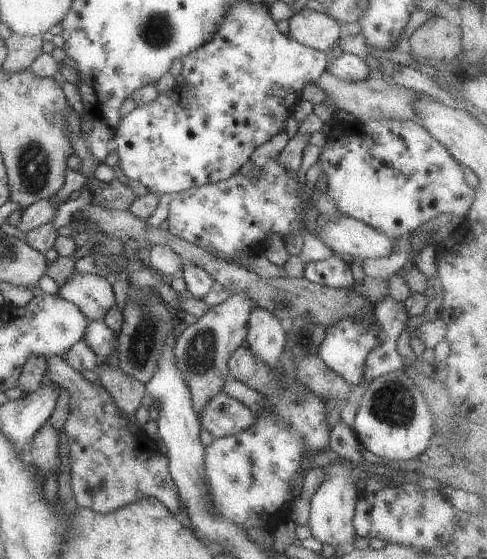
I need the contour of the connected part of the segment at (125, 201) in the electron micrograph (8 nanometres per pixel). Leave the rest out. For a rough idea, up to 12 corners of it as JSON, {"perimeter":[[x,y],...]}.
{"perimeter":[[91,178],[84,187],[91,205],[127,211],[137,198],[117,178]]}

